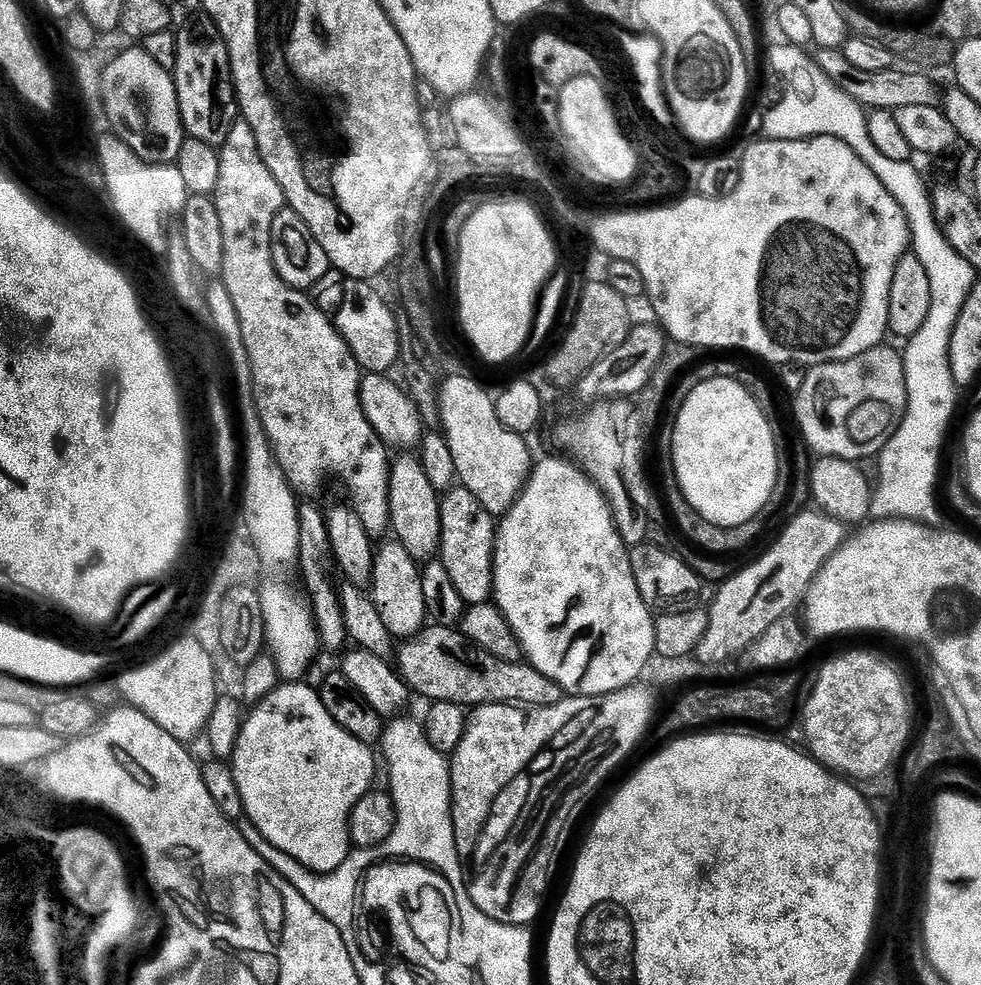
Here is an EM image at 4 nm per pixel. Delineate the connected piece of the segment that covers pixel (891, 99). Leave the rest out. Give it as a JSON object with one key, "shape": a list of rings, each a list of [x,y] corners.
{"shape":[[[819,49],[815,55],[815,62],[822,71],[830,77],[844,92],[850,94],[861,107],[875,110],[875,111],[897,111],[906,106],[938,106],[942,100],[942,92],[939,91],[937,86],[924,74],[916,71],[904,72],[900,68],[893,68],[891,70],[880,70],[876,72],[862,71],[854,67],[848,60],[846,60],[841,49]]]}

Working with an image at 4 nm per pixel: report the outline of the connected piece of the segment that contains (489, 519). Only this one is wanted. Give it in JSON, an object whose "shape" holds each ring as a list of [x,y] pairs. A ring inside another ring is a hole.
{"shape":[[[453,486],[443,493],[440,510],[441,542],[438,560],[444,564],[446,573],[450,574],[450,579],[454,582],[454,587],[463,598],[465,605],[489,603],[494,596],[492,587],[494,586],[494,554],[498,531],[497,517],[491,516],[486,506],[482,506],[482,502],[478,502],[478,498],[474,498],[474,494],[470,494],[470,490],[466,490],[463,486]]]}

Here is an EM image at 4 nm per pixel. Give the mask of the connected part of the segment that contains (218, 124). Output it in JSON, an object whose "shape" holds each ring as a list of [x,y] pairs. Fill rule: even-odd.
{"shape":[[[201,18],[197,24],[188,24],[176,32],[174,79],[185,133],[191,139],[219,149],[240,116],[240,104],[236,101],[228,47],[215,22]]]}

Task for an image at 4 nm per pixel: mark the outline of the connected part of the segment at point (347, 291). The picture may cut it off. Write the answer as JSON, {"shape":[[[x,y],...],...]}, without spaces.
{"shape":[[[349,279],[345,284],[340,309],[334,312],[336,328],[365,373],[388,374],[400,359],[396,312],[371,288],[371,283]]]}

